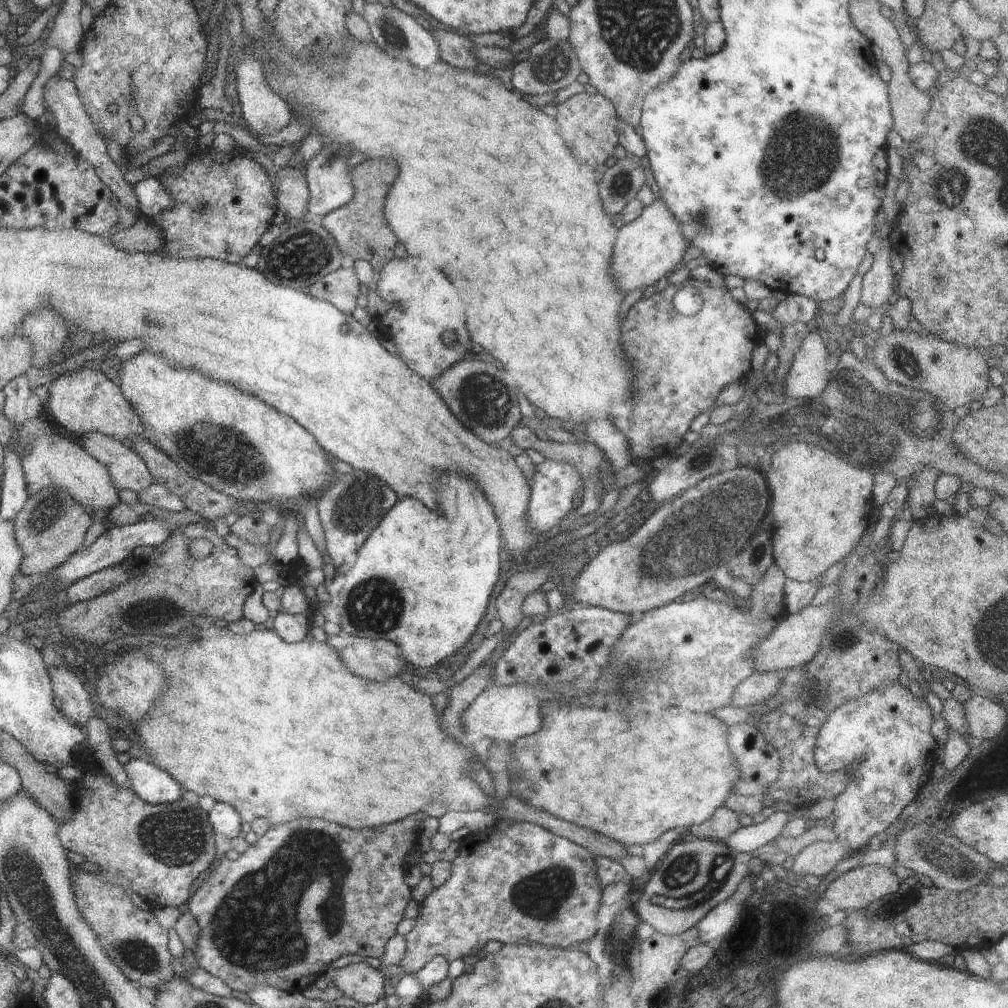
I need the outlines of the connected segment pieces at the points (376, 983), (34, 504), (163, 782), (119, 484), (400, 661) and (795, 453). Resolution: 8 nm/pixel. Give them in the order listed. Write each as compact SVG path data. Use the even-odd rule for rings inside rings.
M367 962L352 963L338 969L336 986L343 996L362 1004L374 1004L389 992L384 977L379 968Z
M44 487L33 497L27 498L21 511L15 516L13 533L21 550L19 571L22 574L46 576L70 560L82 545L87 528L93 524L92 515L66 491Z
M130 759L123 765L128 786L149 803L171 803L187 796L183 786L176 784L164 769L148 760Z
M92 431L84 434L82 448L108 469L117 491L133 490L138 493L154 482L148 466L129 444Z
M344 632L328 635L325 641L337 650L348 670L360 678L387 681L396 678L407 664L394 642L366 640Z
M784 438L777 443L770 469L764 475L771 492L769 513L774 523L769 533L774 562L787 579L816 581L819 575L853 550L873 519L873 475L867 469L851 465L833 452L824 450L820 445L791 438Z

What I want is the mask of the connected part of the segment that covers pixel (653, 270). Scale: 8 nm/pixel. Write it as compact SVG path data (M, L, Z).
M664 199L655 200L650 206L644 207L636 220L626 223L617 230L615 246L613 248L611 260L611 274L615 282L619 285L619 290L624 295L634 292L638 288L645 289L652 286L664 275L669 275L674 271L674 266L680 263L689 243L683 237L678 221L674 218L671 210L668 210Z

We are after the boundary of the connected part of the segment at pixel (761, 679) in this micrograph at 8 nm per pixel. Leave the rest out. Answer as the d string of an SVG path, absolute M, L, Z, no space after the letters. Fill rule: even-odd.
M754 671L745 678L729 697L733 707L753 707L761 702L768 702L772 696L777 694L781 678L779 673Z

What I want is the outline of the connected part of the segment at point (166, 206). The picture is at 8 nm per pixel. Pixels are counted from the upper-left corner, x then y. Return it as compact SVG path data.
M156 176L145 178L133 187L137 194L141 214L152 218L172 209L175 205L173 198Z

